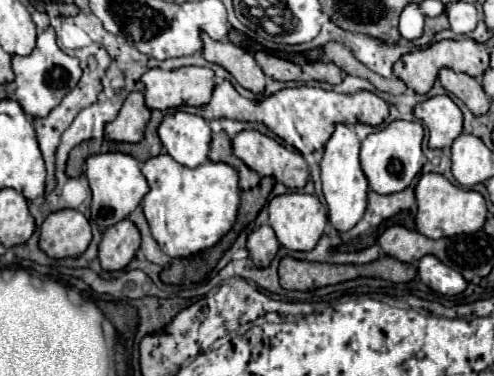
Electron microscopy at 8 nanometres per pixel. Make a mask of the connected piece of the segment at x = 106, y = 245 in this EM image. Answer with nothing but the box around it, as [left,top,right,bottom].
[99,220,141,272]

